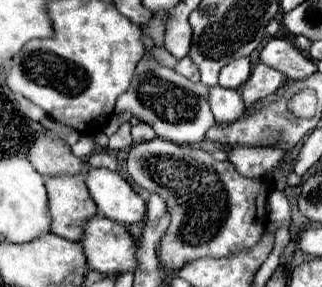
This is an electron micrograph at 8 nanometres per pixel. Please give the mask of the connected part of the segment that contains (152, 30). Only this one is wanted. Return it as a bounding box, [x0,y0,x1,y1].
[144,17,165,47]

